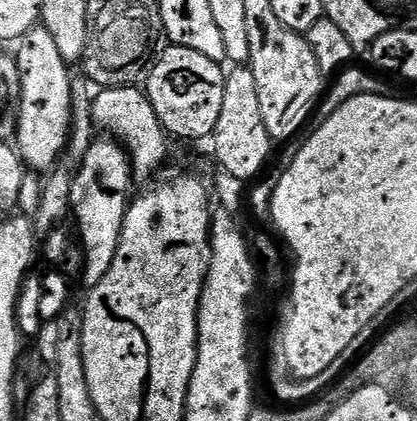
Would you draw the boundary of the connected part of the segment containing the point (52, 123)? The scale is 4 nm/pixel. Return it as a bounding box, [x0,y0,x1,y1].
[16,25,74,172]

